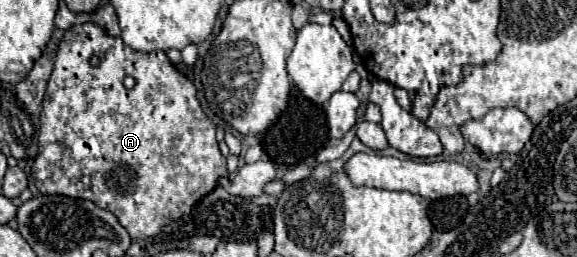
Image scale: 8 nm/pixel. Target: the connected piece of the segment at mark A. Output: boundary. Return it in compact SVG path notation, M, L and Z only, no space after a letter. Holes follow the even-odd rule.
M93 22L73 26L59 44L53 74L43 98L39 144L65 146L61 160L51 162L41 156L43 164L33 164L33 178L39 192L65 194L95 202L99 208L105 208L119 218L119 222L131 234L131 240L143 240L159 234L167 222L189 214L191 208L217 186L219 176L229 176L225 158L221 156L219 144L215 140L215 124L209 122L201 110L193 82L169 62L165 52L137 52L123 44L121 38L107 36L105 30ZM125 76L135 78L135 86L131 90L123 86ZM91 134L101 144L101 162L93 176L83 176L79 172L79 164L71 158L69 146L77 136ZM41 168L47 168L49 172L45 180L37 178Z

